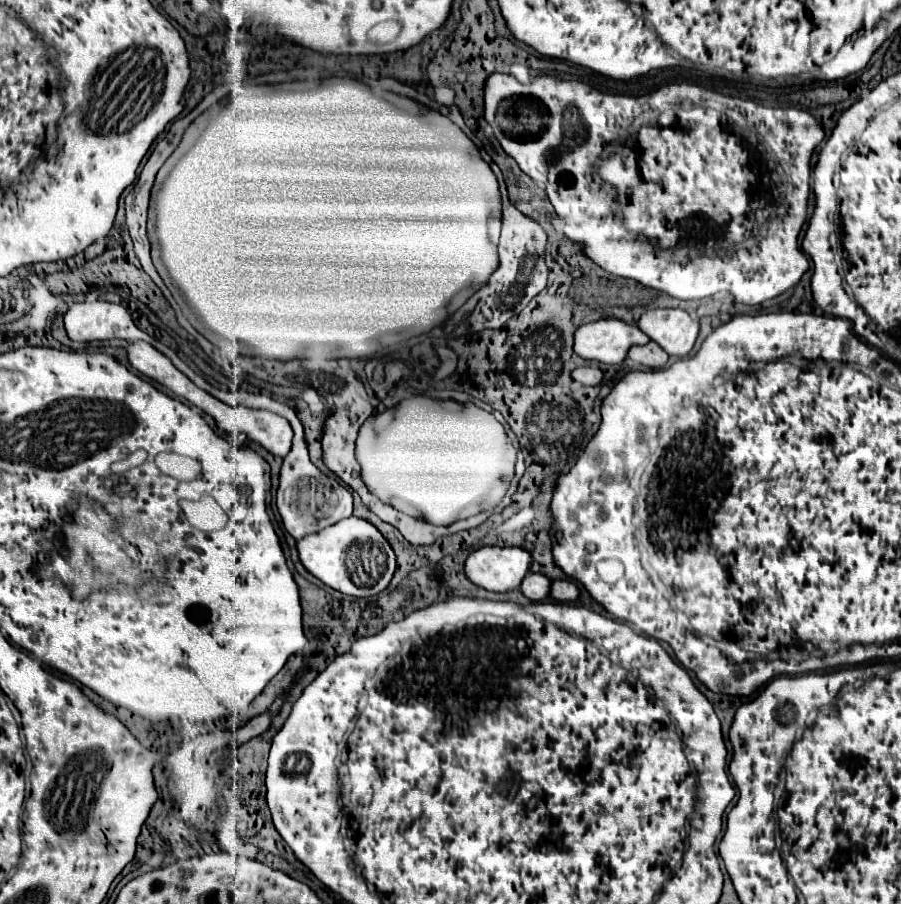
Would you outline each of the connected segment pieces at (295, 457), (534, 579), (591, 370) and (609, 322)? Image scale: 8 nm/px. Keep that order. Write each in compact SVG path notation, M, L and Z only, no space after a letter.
M249 395L249 403L253 405L253 401L259 401L255 405L265 405L267 411L273 411L273 413L279 413L281 417L285 417L293 431L295 431L295 439L293 439L293 449L289 451L289 455L283 459L283 467L281 467L281 475L279 475L279 489L277 489L277 509L283 517L283 525L285 529L295 537L295 539L301 539L305 535L311 535L311 533L317 533L345 517L351 517L353 515L353 495L351 491L341 485L339 481L333 481L329 479L327 475L323 475L309 459L309 451L307 451L307 441L305 441L305 433L303 433L303 425L301 421L297 419L295 411L285 405L285 403L279 403L271 397L265 395L265 401L261 403L261 395Z
M529 573L521 583L521 591L531 601L545 601L551 595L551 583L553 581L543 573Z
M589 365L589 367L575 368L571 372L571 377L586 386L595 386L603 381L605 373L597 365Z
M599 319L585 323L575 331L575 353L589 361L599 363L623 363L627 351L633 345L647 345L649 337L639 327L629 325L621 319Z

